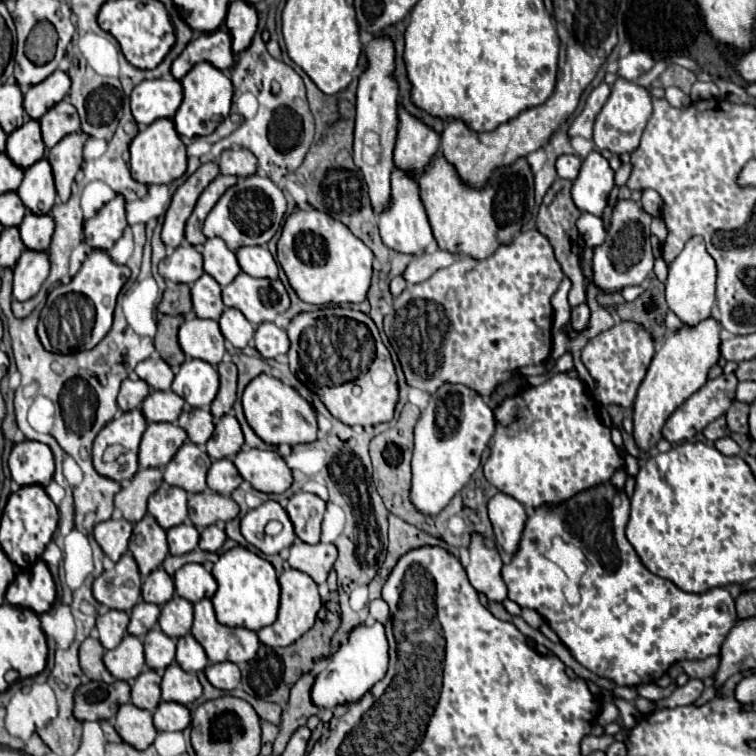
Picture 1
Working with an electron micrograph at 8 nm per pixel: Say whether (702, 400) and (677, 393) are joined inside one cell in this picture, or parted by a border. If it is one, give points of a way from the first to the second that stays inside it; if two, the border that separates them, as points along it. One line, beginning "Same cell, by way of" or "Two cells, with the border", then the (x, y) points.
Two cells, with the border (664, 438), (662, 430), (667, 419), (693, 393), (696, 393), (705, 385), (708, 380)

